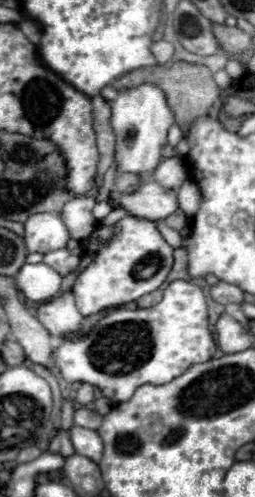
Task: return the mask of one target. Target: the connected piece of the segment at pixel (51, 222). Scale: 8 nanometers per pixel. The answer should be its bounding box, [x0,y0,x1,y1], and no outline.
[24,212,70,252]

